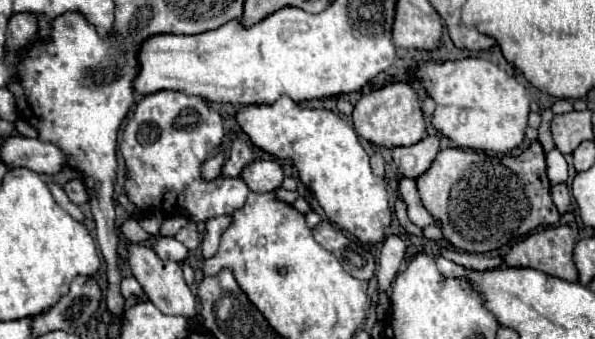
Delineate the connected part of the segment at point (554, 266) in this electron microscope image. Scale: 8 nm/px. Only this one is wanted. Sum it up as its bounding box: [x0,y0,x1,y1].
[506,225,578,281]

